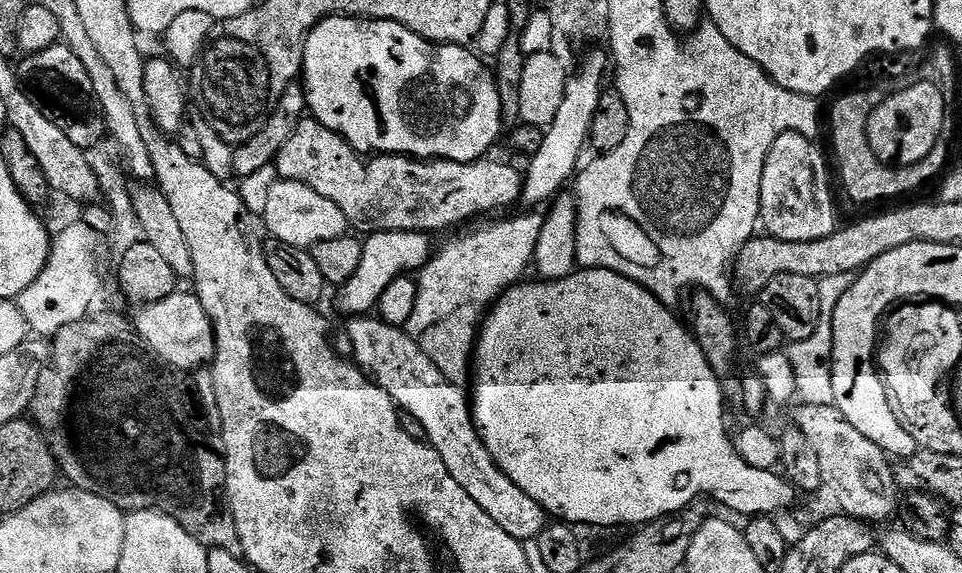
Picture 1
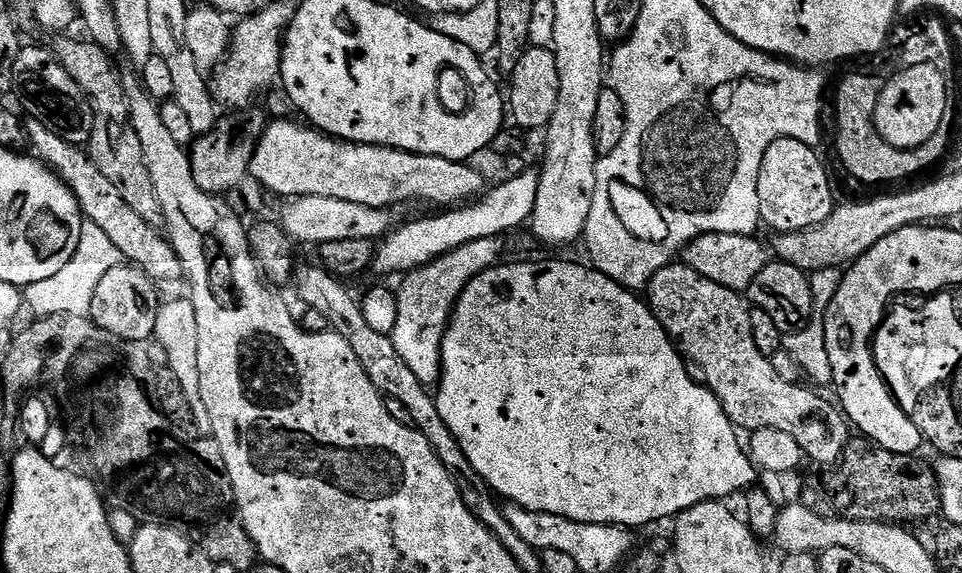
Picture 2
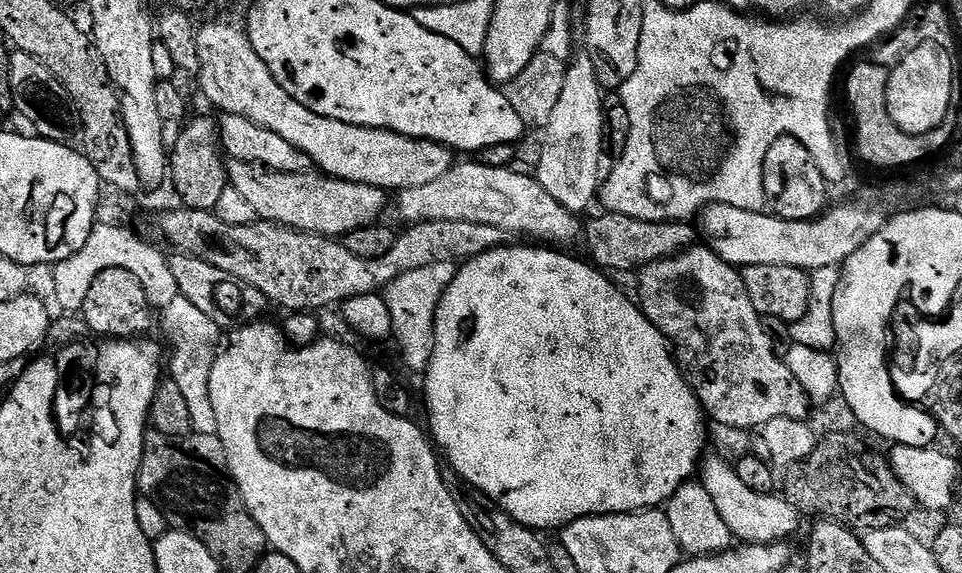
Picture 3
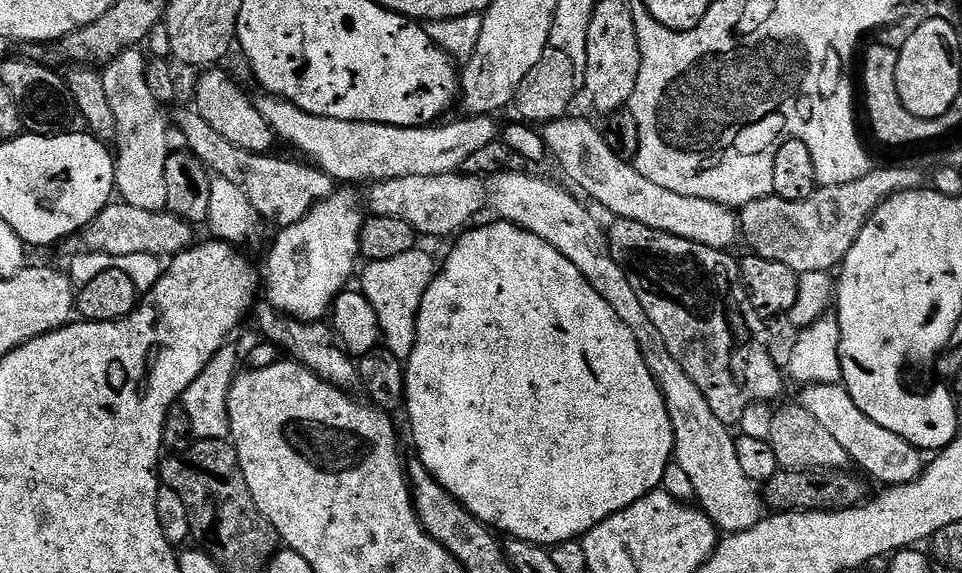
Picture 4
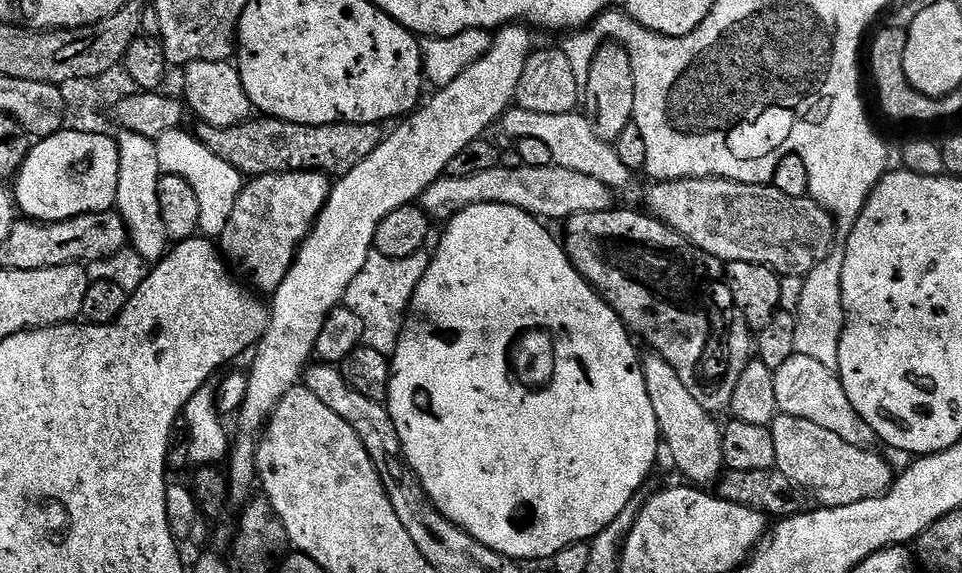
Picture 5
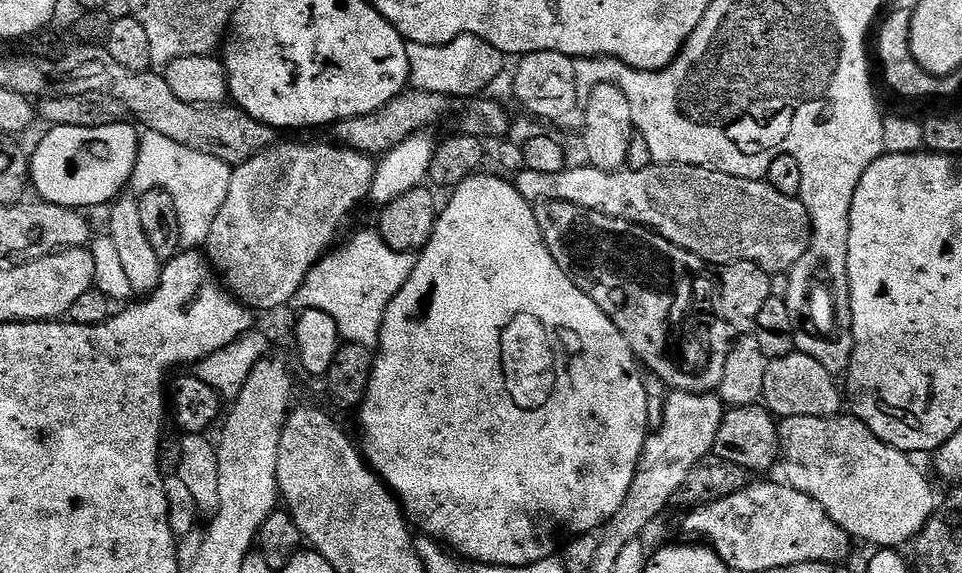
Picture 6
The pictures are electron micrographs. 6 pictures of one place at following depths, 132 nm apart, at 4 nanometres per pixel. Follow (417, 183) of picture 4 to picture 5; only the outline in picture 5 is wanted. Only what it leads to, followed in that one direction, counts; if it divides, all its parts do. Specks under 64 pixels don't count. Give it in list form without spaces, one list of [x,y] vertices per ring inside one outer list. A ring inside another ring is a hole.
[[[557,164],[525,167],[522,170],[506,170],[501,166],[494,170],[486,170],[482,174],[470,174],[466,178],[445,175],[434,181],[420,195],[418,204],[427,216],[436,222],[439,220],[447,222],[475,204],[514,206],[544,222],[549,222],[548,220],[564,222],[574,214],[613,211],[612,196],[613,189],[598,182],[598,178],[590,178],[590,174],[578,174],[578,170],[559,168]]]

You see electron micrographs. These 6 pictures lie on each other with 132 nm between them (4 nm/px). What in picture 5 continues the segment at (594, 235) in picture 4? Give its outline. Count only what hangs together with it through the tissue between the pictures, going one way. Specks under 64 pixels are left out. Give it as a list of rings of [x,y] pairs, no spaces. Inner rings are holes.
[[[649,353],[643,359],[644,377],[647,393],[654,405],[658,418],[661,439],[668,443],[676,459],[677,471],[684,474],[696,486],[712,485],[725,469],[724,450],[721,444],[723,431],[721,425],[712,421],[713,417],[691,394],[689,385],[665,359],[656,353]]]

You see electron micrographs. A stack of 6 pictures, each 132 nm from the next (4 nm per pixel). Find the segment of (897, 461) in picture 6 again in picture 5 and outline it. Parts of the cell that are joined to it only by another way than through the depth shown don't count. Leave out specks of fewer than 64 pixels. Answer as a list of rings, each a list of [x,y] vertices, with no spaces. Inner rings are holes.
[[[783,414],[777,415],[770,427],[774,438],[775,468],[789,476],[793,482],[799,484],[811,495],[813,492],[820,499],[819,503],[825,508],[850,506],[854,502],[862,502],[871,496],[881,495],[892,486],[894,471],[892,472],[891,466],[878,453],[872,452],[876,450],[871,447],[859,448],[850,442],[844,442],[842,438],[838,438],[838,434],[834,434],[822,426],[814,426],[814,422],[806,422]]]

